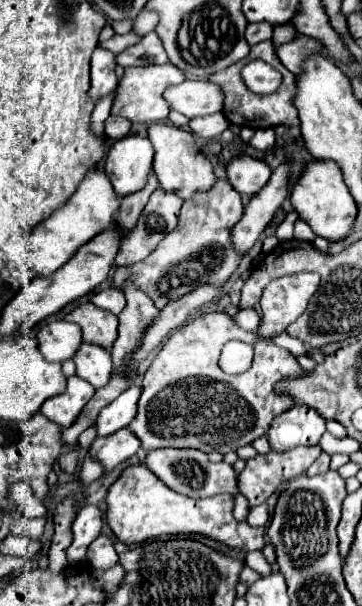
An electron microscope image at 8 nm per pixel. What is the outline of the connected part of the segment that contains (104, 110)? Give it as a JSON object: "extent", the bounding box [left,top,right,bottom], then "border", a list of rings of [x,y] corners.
{"extent":[91,91,115,135],"border":[[[115,91],[109,93],[109,95],[105,95],[105,97],[101,97],[101,99],[97,101],[97,105],[95,105],[93,115],[91,115],[91,127],[93,127],[93,131],[99,133],[99,135],[103,135],[103,131],[101,131],[101,121],[105,121],[105,119],[110,116],[114,97]]]}

